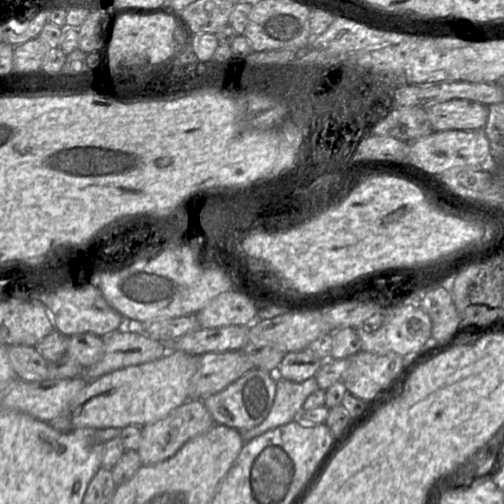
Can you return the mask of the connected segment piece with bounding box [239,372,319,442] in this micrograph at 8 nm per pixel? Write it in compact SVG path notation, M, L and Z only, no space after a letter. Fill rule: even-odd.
M275 372L274 380L276 381L276 394L265 420L252 429L239 430L245 442L296 420L301 411L304 411L302 407L307 397L319 389L315 377L303 382L293 382L279 378Z

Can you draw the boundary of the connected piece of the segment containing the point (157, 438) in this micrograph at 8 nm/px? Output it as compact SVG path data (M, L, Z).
M202 400L186 401L164 418L141 427L140 443L137 449L141 464L150 466L171 458L185 443L196 436L206 433L214 425L215 422Z

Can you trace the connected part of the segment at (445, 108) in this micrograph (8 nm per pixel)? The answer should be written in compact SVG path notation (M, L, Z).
M452 99L427 109L433 132L481 130L488 119L483 104L467 99Z

